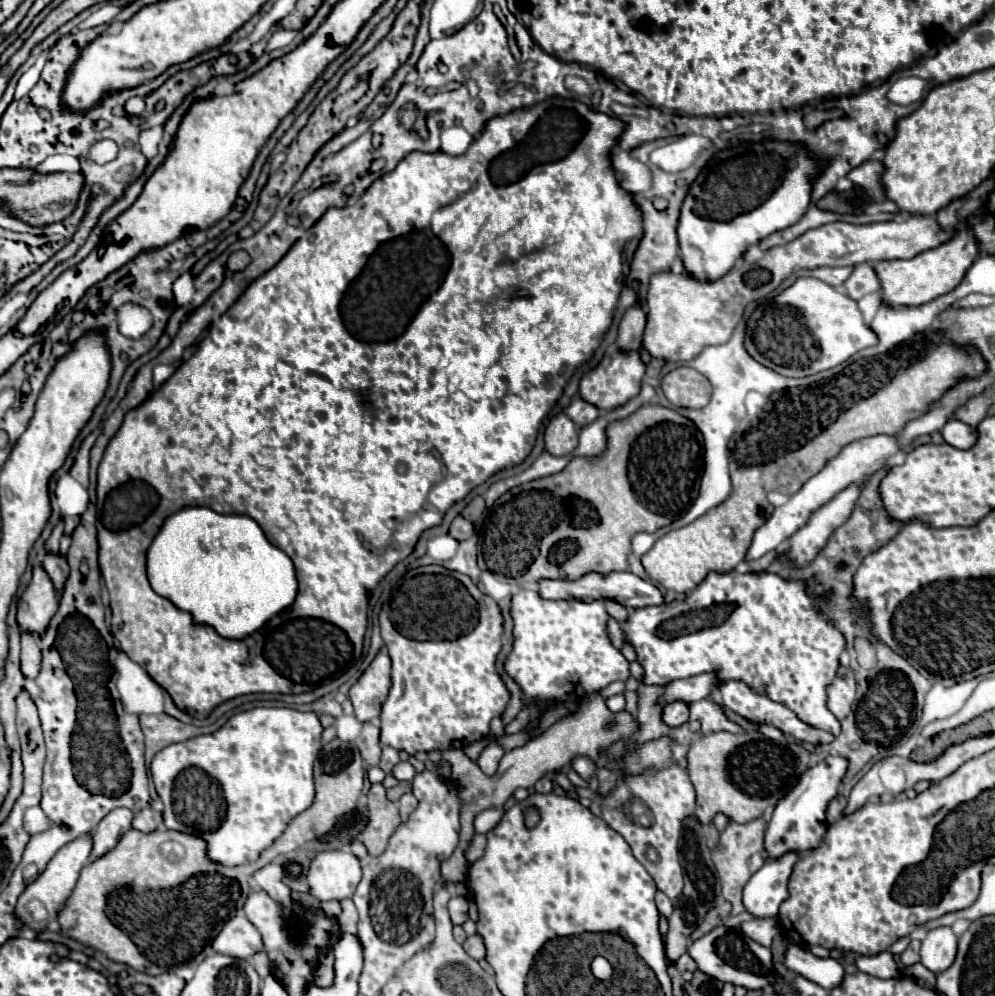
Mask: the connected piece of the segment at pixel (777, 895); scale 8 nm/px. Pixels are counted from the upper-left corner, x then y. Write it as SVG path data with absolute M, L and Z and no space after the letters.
M789 851L783 857L769 859L745 885L743 905L755 917L777 915L787 895L787 881L797 861L797 853Z

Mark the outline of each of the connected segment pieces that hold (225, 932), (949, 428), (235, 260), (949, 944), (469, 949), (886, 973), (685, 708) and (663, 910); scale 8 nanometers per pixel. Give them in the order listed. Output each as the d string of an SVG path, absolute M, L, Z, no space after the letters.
M237 915L213 939L213 949L231 957L251 959L257 951L263 951L263 941L257 927L245 915Z
M959 419L947 421L941 435L943 435L945 443L949 443L955 449L969 449L977 441L977 431Z
M235 251L235 253L229 255L227 269L229 271L243 271L249 263L251 263L251 259L249 259L249 253L247 251Z
M937 927L927 933L921 945L921 963L935 975L953 965L957 953L957 935L951 927Z
M479 935L467 937L467 941L463 943L463 947L465 947L465 953L467 953L469 957L477 959L477 961L485 957L485 945L483 945L483 941L481 941L481 937L479 937Z
M881 951L881 953L869 955L869 957L861 955L855 959L855 965L859 971L873 975L873 977L881 977L881 979L891 979L891 977L897 977L901 973L891 951Z
M669 703L665 705L663 709L663 721L669 725L669 727L677 727L681 723L685 723L689 719L689 703Z
M657 891L657 895L655 895L655 903L657 903L657 909L659 909L661 915L665 915L665 917L671 915L673 905L671 905L671 899L669 899L663 891Z

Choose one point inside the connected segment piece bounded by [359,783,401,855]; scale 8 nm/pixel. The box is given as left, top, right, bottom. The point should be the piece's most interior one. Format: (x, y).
(383, 814)

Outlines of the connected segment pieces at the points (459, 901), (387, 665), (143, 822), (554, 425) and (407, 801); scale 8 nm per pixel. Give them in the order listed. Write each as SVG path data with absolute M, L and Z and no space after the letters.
M459 895L451 897L449 915L451 915L451 921L455 925L461 925L467 919L467 901L465 901L465 897L459 897Z
M383 649L373 659L373 663L363 671L359 681L349 689L357 721L367 723L381 715L381 707L389 695L389 687L391 687L391 659Z
M145 807L145 809L141 809L141 811L135 813L133 829L139 829L139 831L155 831L161 823L163 823L161 813L153 811L151 807Z
M555 415L545 427L545 449L551 455L569 455L577 447L579 427L565 415Z
M409 793L409 795L403 795L401 799L399 799L399 809L401 809L401 819L405 821L409 815L411 815L411 811L417 807L417 799Z

